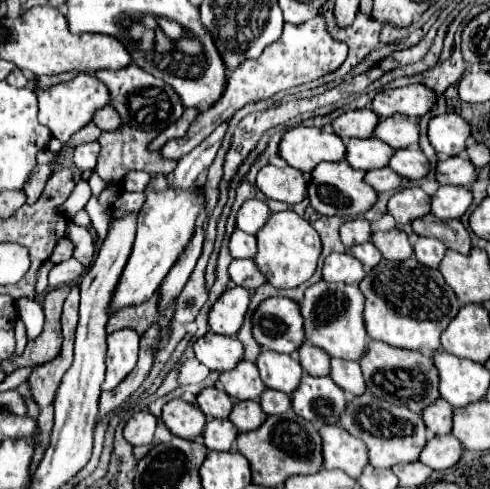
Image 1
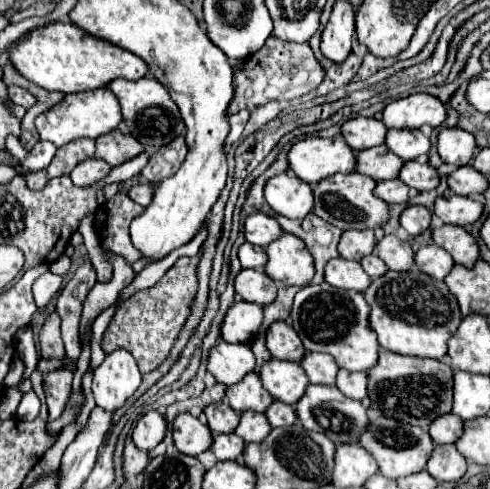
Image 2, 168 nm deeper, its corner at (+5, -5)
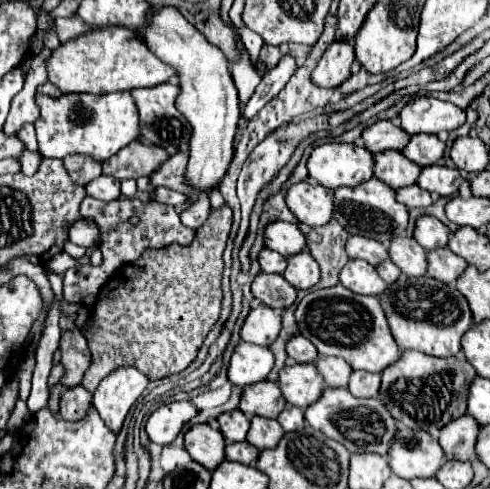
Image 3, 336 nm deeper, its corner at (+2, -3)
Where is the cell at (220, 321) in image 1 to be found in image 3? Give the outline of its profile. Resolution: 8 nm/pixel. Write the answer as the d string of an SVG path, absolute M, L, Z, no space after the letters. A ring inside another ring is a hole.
M258 306L252 308L248 318L244 320L242 326L242 340L250 344L260 344L260 346L270 346L282 328L282 318L268 306Z

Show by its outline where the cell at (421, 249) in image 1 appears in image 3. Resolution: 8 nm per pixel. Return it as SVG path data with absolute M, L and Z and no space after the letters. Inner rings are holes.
M438 248L428 252L428 276L442 280L444 284L454 284L458 276L466 270L466 260L456 256L450 248Z

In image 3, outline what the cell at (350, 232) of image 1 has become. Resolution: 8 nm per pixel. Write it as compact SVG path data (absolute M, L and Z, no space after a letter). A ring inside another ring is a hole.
M350 236L346 244L346 252L350 258L362 258L372 266L378 266L388 258L388 250L382 244L364 236Z

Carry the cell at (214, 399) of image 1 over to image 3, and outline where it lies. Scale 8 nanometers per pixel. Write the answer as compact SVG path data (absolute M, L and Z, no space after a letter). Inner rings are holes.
M240 410L224 412L218 418L218 422L220 422L220 430L222 430L226 442L242 442L242 440L246 440L250 420L246 418L244 412L240 412Z

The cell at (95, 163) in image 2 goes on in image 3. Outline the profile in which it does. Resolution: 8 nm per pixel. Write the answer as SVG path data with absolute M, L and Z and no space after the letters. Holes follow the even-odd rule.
M100 176L98 180L92 180L90 184L86 184L86 192L88 192L88 196L102 200L102 202L114 202L122 196L120 182L114 180L112 176Z

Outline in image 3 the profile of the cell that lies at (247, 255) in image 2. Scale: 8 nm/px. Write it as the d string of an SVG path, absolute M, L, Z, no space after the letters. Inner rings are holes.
M264 248L260 252L260 266L264 272L272 272L272 274L282 274L286 270L286 258L270 248Z

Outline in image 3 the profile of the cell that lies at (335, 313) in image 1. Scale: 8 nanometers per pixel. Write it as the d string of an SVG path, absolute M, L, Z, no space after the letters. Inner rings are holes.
M342 284L306 294L298 304L296 322L300 334L318 348L320 356L340 356L354 370L382 372L384 368L400 360L402 352L390 332L380 300L374 296L354 294Z

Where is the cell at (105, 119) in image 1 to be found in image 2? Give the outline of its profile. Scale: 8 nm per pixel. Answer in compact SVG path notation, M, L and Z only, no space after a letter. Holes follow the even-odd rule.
M115 128L107 134L101 134L97 138L95 156L103 158L109 166L119 166L125 160L137 156L139 152L143 152L143 146L131 134L125 134L119 128Z

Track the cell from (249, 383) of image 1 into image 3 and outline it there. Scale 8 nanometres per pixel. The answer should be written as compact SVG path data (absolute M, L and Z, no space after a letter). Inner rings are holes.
M262 380L258 384L250 384L244 388L240 398L240 410L246 416L262 416L262 418L278 418L284 410L286 400L276 382Z

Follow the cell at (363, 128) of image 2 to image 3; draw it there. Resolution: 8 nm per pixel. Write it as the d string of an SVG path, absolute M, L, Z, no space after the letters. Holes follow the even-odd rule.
M378 120L370 128L364 130L362 140L366 148L374 154L384 152L384 150L398 150L402 152L406 144L410 142L410 134L406 134L400 126L396 126L390 120Z

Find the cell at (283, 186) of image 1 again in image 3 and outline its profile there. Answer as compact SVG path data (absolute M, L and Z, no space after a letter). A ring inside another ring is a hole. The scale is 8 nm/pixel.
M312 180L298 182L286 192L286 204L292 214L308 226L324 226L332 218L334 192L314 184Z

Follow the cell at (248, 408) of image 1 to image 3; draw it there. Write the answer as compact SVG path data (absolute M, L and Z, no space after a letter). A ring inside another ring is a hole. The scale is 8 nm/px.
M256 416L256 418L252 418L246 440L252 446L256 446L258 450L268 450L268 448L276 448L278 442L282 440L282 436L284 436L284 430L276 420L258 420L258 416Z

